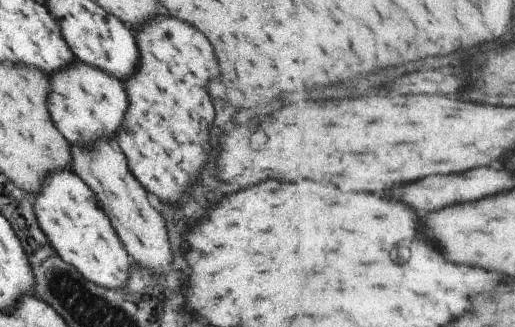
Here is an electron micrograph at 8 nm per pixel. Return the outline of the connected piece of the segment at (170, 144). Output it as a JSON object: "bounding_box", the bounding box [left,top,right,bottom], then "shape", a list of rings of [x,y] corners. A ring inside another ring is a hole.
{"bounding_box":[114,17,220,205],"shape":[[[156,17],[156,21],[138,31],[136,41],[140,47],[140,69],[136,69],[134,77],[126,81],[130,107],[126,111],[122,129],[114,134],[114,144],[122,149],[132,175],[148,193],[156,195],[160,201],[176,205],[182,195],[186,195],[188,189],[200,179],[200,171],[210,157],[214,107],[208,95],[208,83],[220,75],[220,67],[208,39],[176,17]]]}

